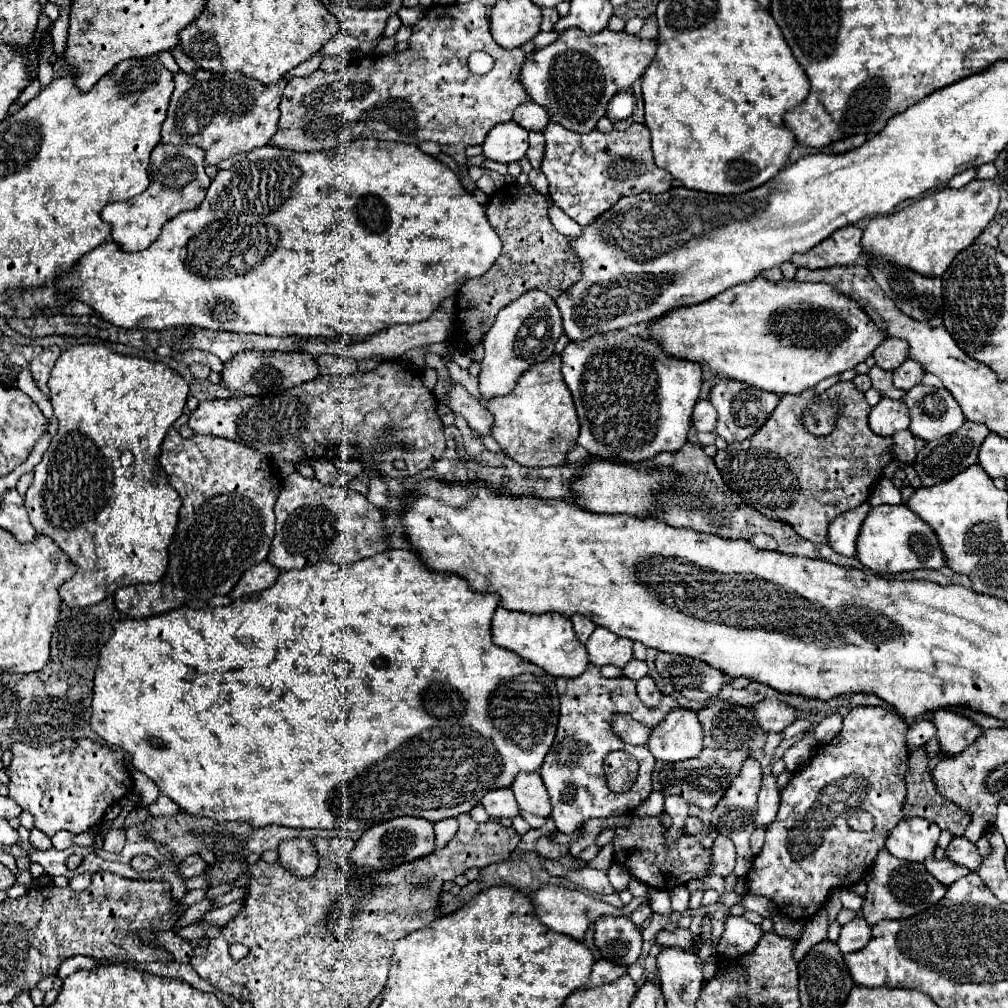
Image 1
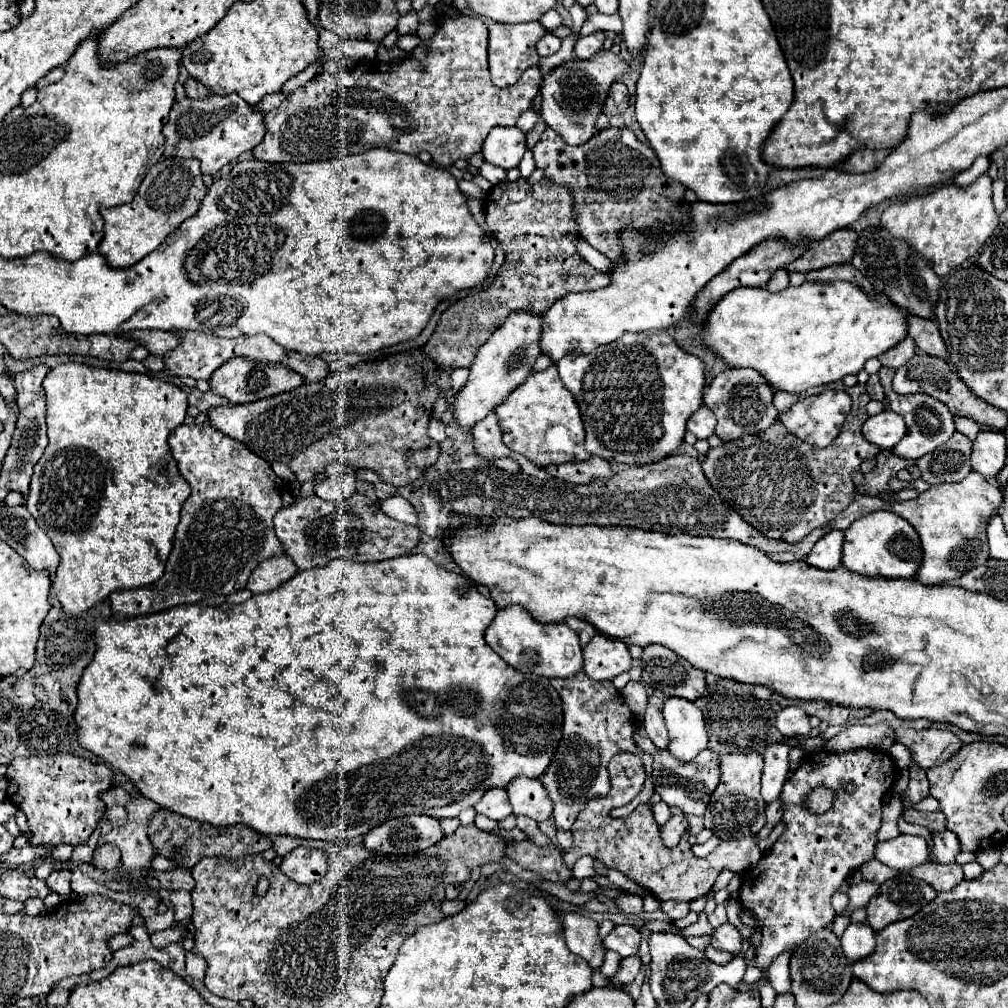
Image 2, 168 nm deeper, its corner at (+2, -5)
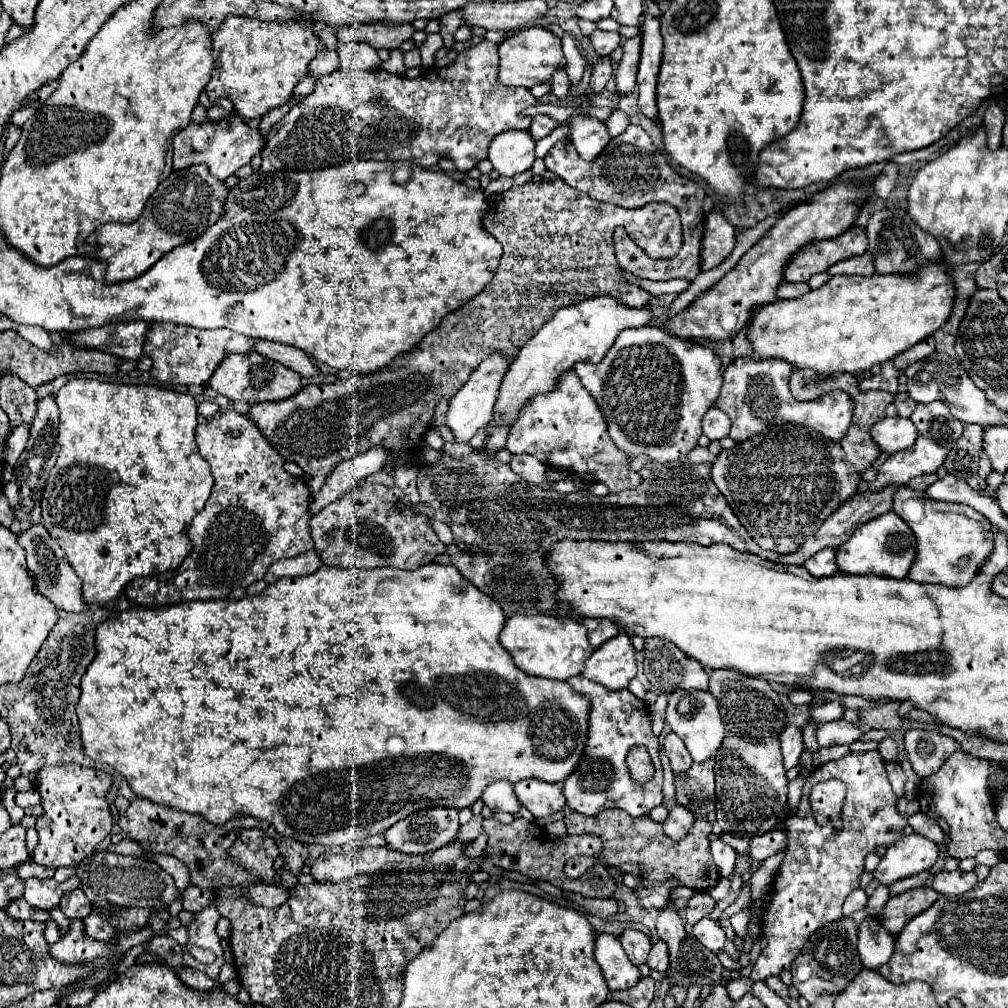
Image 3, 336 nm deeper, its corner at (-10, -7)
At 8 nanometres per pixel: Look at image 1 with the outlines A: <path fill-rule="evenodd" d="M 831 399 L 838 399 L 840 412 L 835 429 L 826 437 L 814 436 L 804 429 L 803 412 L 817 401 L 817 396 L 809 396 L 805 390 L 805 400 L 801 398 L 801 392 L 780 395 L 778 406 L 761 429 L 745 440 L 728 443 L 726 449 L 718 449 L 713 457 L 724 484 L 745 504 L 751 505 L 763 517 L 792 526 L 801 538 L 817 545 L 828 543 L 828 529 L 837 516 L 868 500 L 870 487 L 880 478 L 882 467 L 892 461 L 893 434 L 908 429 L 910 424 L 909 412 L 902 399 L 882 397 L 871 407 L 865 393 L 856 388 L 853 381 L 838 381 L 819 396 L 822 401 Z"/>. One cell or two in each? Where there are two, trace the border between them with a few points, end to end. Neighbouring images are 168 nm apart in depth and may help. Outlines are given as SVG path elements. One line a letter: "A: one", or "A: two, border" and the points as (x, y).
A: two, border (872, 407), (868, 411), (868, 427), (879, 435), (891, 437)

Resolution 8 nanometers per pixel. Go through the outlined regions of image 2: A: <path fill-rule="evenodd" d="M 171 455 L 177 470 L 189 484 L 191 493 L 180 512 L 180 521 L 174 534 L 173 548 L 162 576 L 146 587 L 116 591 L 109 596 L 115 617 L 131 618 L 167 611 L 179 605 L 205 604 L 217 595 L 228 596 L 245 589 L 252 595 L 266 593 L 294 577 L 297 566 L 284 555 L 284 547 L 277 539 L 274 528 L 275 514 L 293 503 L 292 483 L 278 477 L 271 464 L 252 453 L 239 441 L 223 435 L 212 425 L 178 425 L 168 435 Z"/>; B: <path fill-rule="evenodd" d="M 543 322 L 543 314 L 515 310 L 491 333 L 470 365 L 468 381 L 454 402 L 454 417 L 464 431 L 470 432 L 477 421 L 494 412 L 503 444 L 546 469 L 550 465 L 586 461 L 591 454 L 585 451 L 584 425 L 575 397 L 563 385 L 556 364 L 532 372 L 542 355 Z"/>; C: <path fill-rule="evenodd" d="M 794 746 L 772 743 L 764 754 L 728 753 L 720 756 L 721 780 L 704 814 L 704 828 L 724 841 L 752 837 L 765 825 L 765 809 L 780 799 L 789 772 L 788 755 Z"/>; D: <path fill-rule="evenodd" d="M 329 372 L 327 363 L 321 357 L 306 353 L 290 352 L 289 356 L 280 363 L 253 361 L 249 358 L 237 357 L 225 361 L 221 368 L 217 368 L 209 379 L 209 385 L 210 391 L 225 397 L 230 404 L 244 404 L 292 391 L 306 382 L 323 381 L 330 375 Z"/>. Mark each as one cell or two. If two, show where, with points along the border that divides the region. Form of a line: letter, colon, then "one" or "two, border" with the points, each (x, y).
A: two, border (283, 554), (281, 553), (263, 560), (247, 577), (246, 586)
B: two, border (531, 371), (524, 381), (494, 411)
C: two, border (764, 754), (759, 794), (767, 806)
D: two, border (282, 363), (298, 372), (306, 381)

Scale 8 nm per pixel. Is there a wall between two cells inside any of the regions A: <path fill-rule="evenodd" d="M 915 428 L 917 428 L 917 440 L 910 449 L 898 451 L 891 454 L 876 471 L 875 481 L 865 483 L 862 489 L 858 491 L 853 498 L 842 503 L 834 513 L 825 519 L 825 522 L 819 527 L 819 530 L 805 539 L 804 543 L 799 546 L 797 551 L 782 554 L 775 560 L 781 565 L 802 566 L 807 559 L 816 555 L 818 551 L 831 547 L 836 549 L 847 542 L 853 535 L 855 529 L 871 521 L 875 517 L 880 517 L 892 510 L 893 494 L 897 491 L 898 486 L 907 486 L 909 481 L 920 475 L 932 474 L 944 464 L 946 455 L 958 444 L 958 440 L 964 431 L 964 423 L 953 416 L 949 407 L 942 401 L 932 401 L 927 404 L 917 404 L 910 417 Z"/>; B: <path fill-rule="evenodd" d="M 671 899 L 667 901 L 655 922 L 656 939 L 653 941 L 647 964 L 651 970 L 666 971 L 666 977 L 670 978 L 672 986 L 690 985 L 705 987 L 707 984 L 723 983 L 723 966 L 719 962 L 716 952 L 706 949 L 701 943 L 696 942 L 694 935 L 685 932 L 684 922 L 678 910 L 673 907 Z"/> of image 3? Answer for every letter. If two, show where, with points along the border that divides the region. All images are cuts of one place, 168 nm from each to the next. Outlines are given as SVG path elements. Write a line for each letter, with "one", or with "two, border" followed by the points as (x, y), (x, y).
A: two, border (897, 486), (887, 485), (878, 491), (863, 490)
B: two, border (656, 939), (660, 938), (668, 948), (666, 971)

